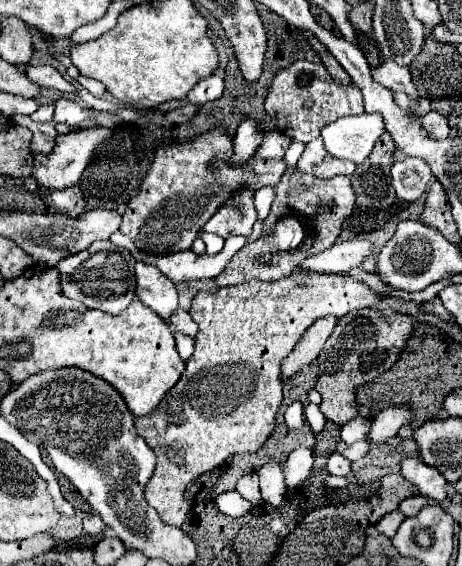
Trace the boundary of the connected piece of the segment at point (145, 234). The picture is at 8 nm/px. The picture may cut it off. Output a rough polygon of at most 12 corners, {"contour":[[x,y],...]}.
{"contour":[[214,128],[158,148],[120,232],[142,254],[188,250],[234,188],[284,160],[228,168]]}

